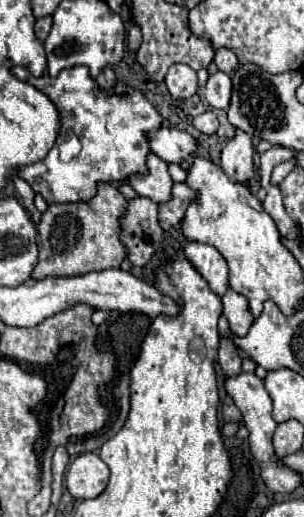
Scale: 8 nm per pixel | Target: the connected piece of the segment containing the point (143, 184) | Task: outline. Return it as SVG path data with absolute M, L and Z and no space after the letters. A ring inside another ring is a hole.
M154 153L148 155L148 175L130 175L128 183L140 197L148 197L158 205L172 199L174 181L168 173L168 165Z

